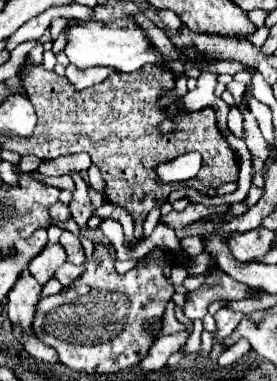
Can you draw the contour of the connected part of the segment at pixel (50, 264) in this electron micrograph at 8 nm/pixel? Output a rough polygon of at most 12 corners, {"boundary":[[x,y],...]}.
{"boundary":[[48,243],[28,269],[40,285],[66,263],[64,247]]}

